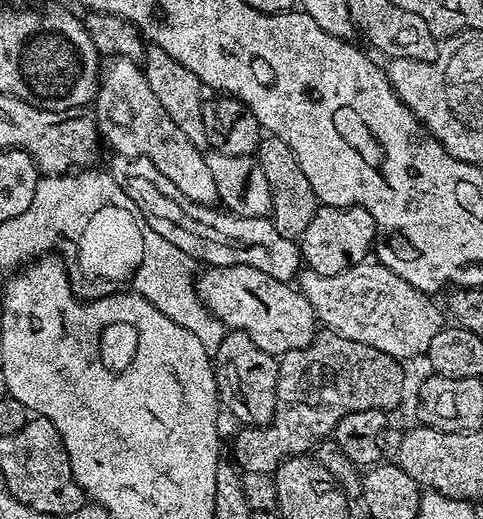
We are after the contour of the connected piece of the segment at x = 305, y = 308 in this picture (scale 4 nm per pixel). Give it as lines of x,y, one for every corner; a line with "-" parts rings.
209,266
205,274
195,279
198,296
204,301
204,307
218,320
224,322
228,330
241,330
266,352
281,356
292,349
306,348
318,331
318,319
310,300
300,293
295,285
274,280
274,276
266,276
266,272
258,272
258,268
249,266

